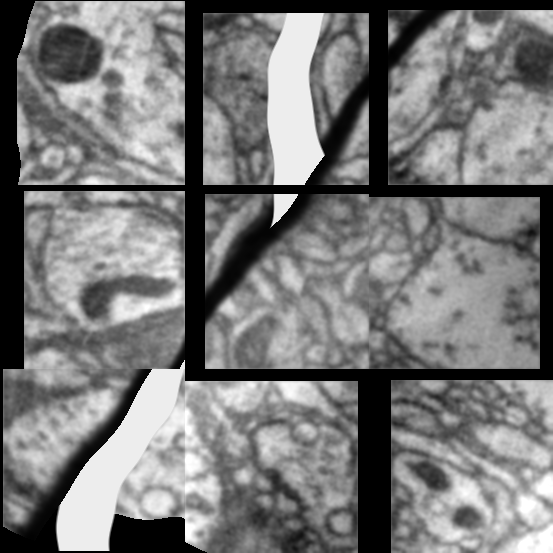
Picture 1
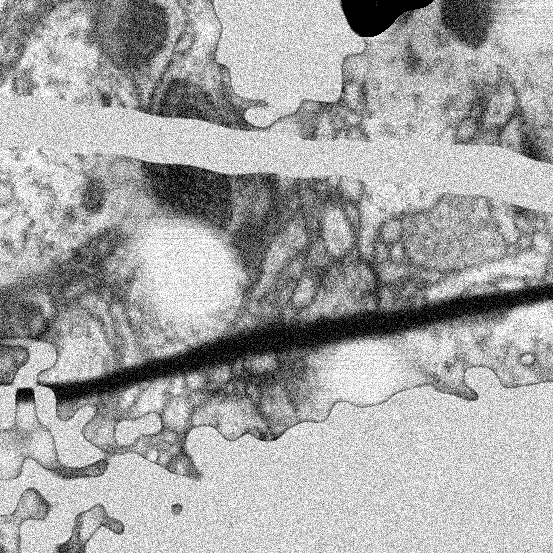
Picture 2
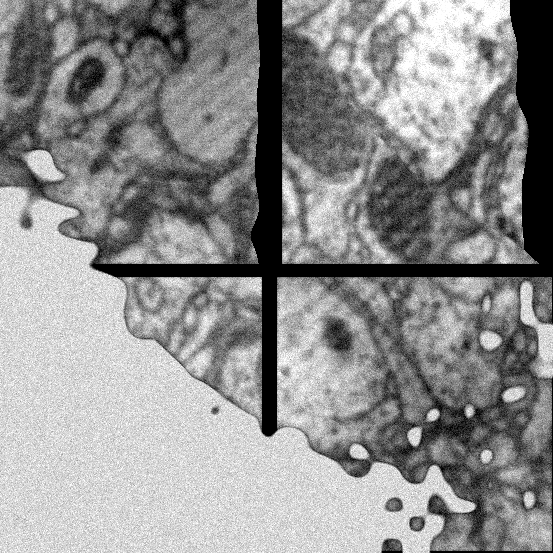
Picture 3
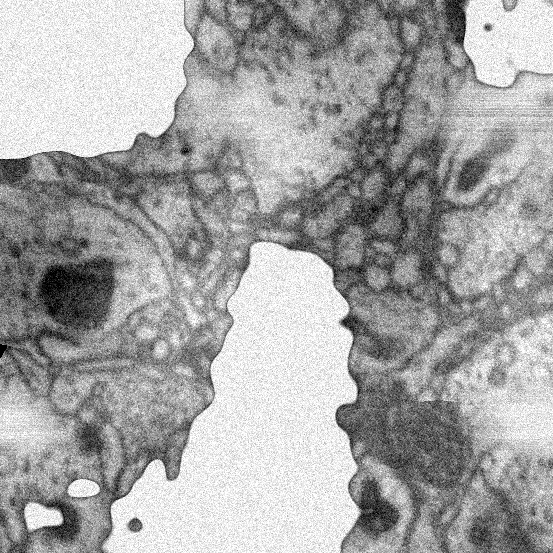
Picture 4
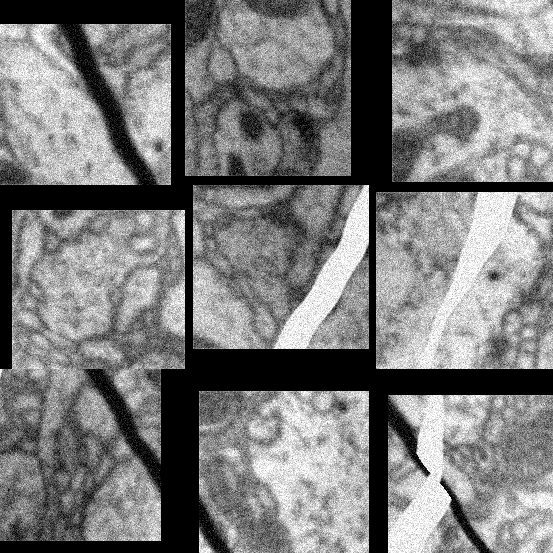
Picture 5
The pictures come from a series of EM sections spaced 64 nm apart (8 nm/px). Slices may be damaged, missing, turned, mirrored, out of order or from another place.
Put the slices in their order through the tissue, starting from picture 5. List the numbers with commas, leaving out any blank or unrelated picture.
5, 1, 4, 2, 3

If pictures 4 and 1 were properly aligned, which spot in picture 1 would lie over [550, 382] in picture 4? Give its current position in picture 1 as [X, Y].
[163, 489]

